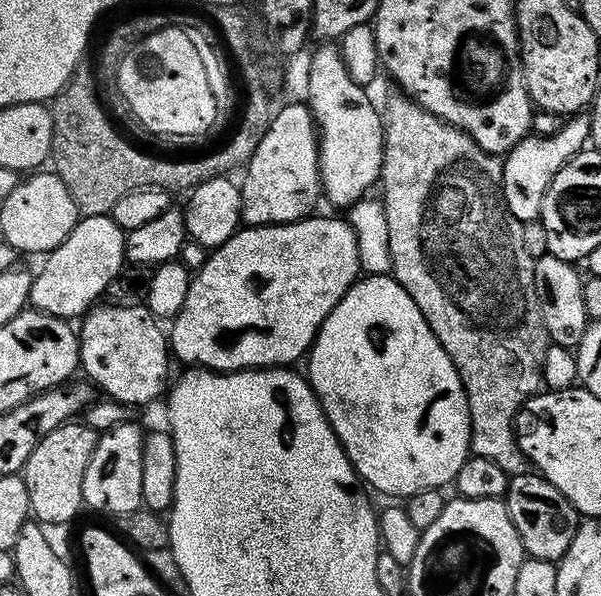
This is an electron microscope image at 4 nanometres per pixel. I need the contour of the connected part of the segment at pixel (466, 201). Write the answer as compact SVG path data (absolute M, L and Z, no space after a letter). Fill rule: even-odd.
M396 92L396 95L385 106L382 106L382 121L384 123L384 163L380 169L379 185L384 186L382 201L386 212L386 228L390 228L391 277L396 278L398 284L402 284L402 288L406 288L406 292L410 292L410 300L414 300L414 304L418 304L418 312L422 312L422 316L426 316L426 324L430 324L430 332L434 332L434 336L438 336L438 344L442 344L442 348L446 348L446 352L462 380L468 401L470 428L472 429L471 453L486 456L486 460L494 460L494 464L498 464L498 468L502 468L502 472L506 472L510 476L527 474L530 470L530 463L516 443L514 419L525 400L531 398L541 389L540 359L545 348L549 346L550 339L544 327L540 301L536 295L534 259L530 252L526 252L524 223L517 220L514 212L510 212L504 199L504 164L501 155L486 152L467 132L460 130L457 126L451 126L448 122L442 122L438 116L426 112L426 108L422 108L417 102L413 102L411 98L400 92ZM516 334L536 334L536 339L532 342L533 351L528 347L527 340L519 338Z

